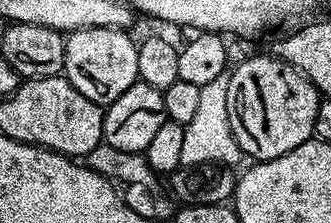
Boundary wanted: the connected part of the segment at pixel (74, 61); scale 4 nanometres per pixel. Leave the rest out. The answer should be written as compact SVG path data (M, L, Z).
M88 27L75 29L66 37L64 51L64 76L66 80L88 99L103 107L112 104L128 87L138 80L136 55L138 41L130 38L131 34L124 29L108 27Z

